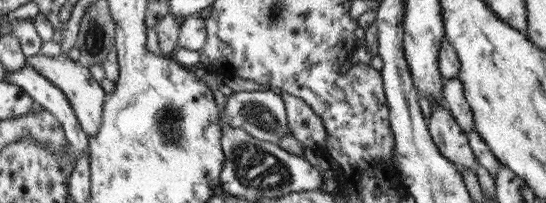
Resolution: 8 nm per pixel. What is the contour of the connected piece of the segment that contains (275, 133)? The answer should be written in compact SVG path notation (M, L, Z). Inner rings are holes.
M276 90L265 92L234 92L227 97L227 116L221 116L221 124L232 125L234 128L241 128L249 132L255 139L261 139L266 143L278 143L289 132L288 111L285 109L285 102Z

